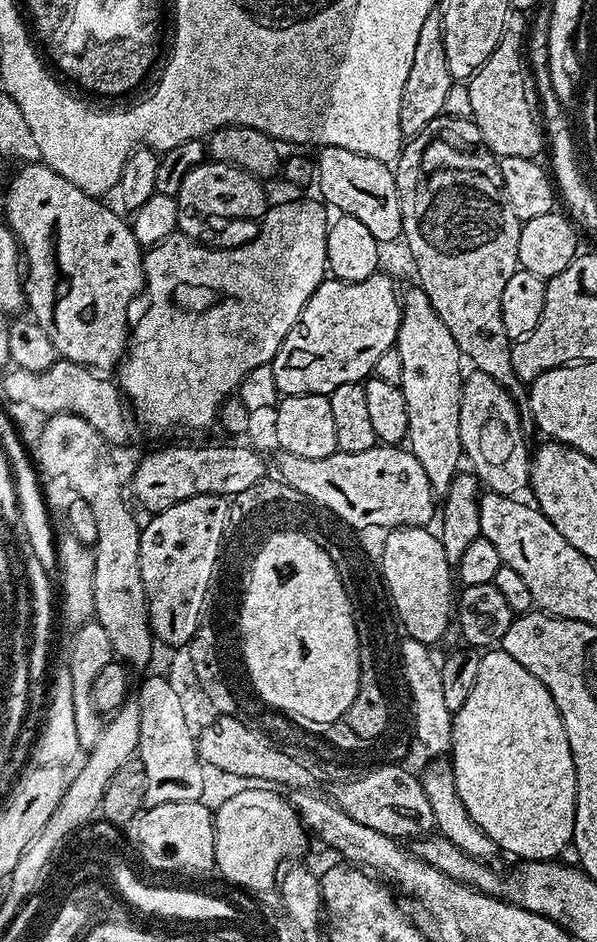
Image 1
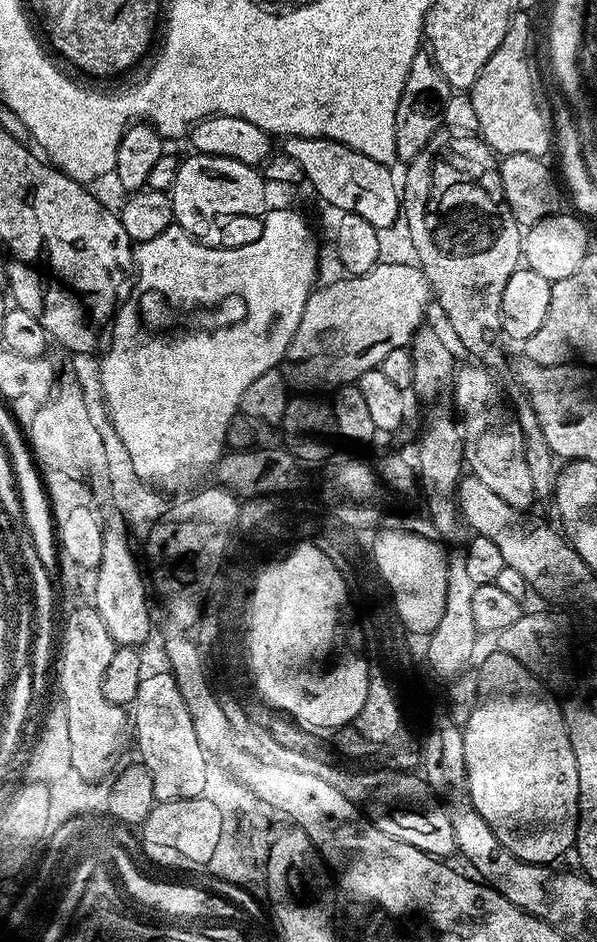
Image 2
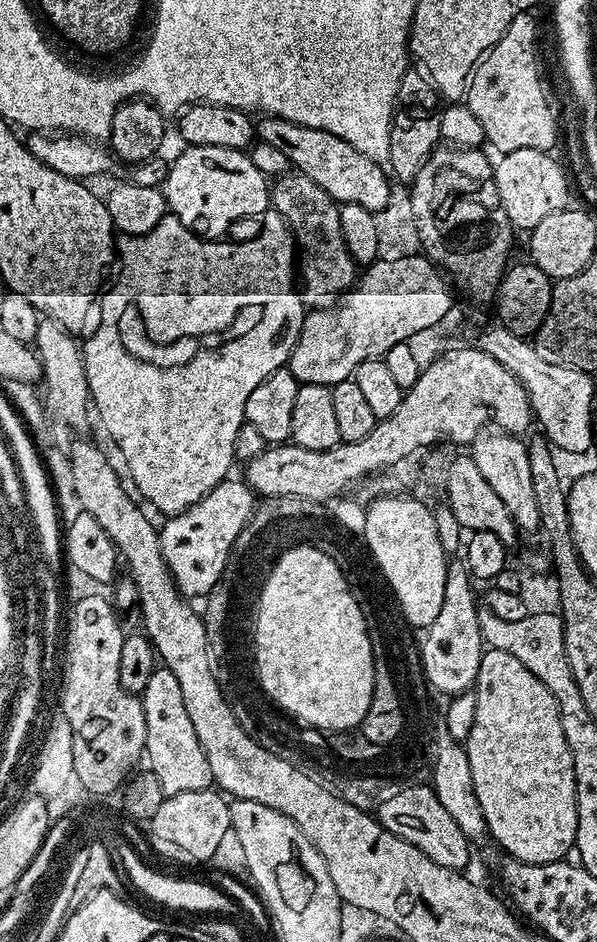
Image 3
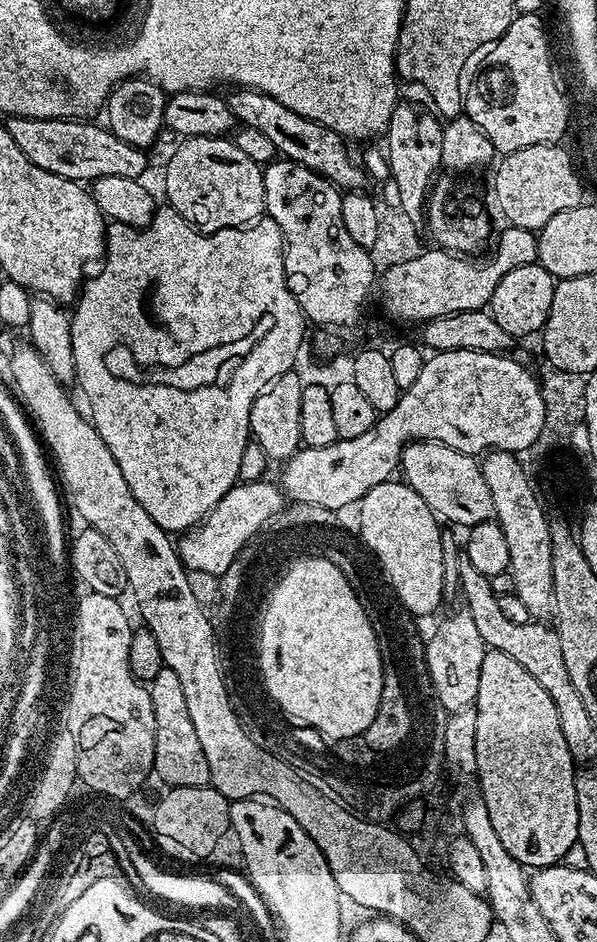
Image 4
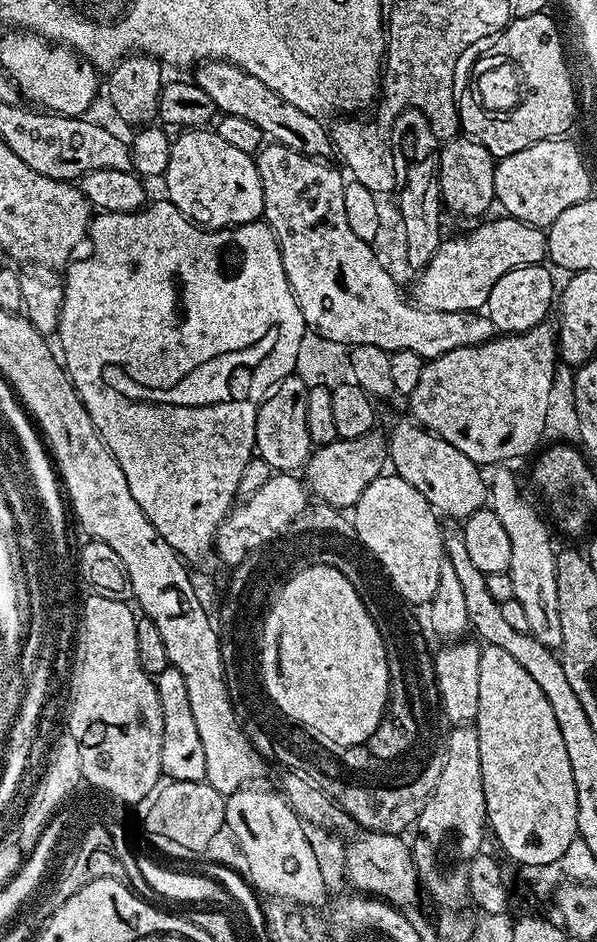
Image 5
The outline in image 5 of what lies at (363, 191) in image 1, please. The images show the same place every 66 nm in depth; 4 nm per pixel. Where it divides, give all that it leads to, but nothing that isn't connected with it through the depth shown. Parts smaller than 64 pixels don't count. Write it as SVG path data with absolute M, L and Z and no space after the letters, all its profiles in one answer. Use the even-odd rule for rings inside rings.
M206 60L195 65L194 82L206 95L210 102L223 115L238 114L238 118L246 118L246 122L254 122L258 130L273 144L281 144L290 150L298 150L298 154L315 156L317 158L328 158L333 155L332 137L323 119L302 114L298 106L290 106L282 94L274 94L266 82L254 78L254 74L246 74L233 64L227 64L225 60Z

